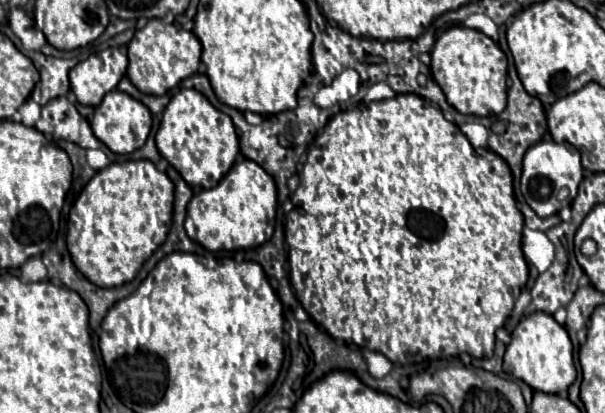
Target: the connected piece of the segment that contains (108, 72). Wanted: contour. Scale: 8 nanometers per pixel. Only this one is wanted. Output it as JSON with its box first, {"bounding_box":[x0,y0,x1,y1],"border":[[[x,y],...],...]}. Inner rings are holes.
{"bounding_box":[70,47,128,107],"border":[[[118,47],[94,53],[70,71],[70,89],[78,103],[98,107],[104,95],[116,89],[118,81],[126,75],[126,67],[128,57]]]}

